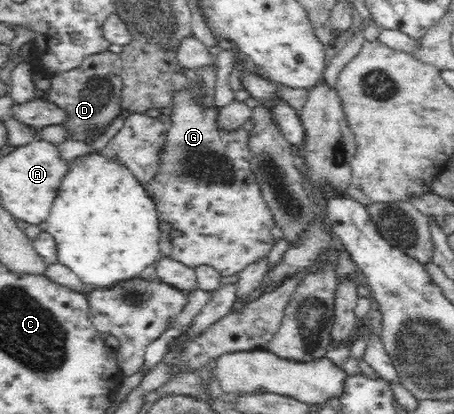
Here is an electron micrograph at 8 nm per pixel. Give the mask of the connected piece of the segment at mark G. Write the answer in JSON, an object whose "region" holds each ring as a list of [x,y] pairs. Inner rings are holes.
{"region":[[[188,82],[187,88],[177,89],[171,98],[171,123],[167,126],[164,143],[158,152],[158,171],[150,180],[147,189],[158,208],[158,219],[170,230],[181,232],[181,237],[172,241],[173,259],[188,267],[207,264],[215,267],[221,276],[235,275],[248,264],[264,257],[274,246],[273,227],[276,226],[273,213],[263,199],[261,185],[253,173],[253,149],[249,145],[251,133],[242,127],[224,129],[219,124],[217,106],[205,108],[203,82]]]}

